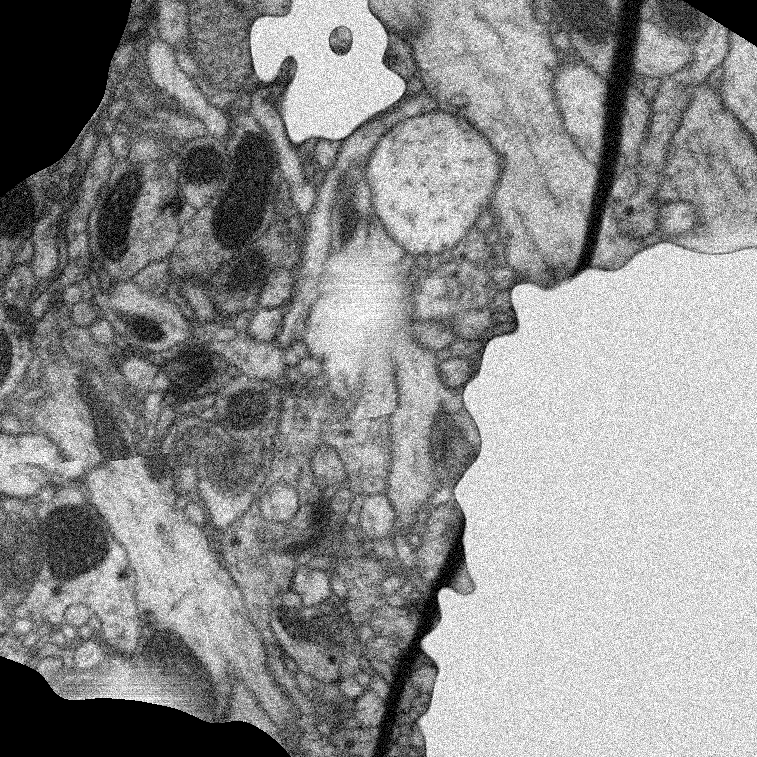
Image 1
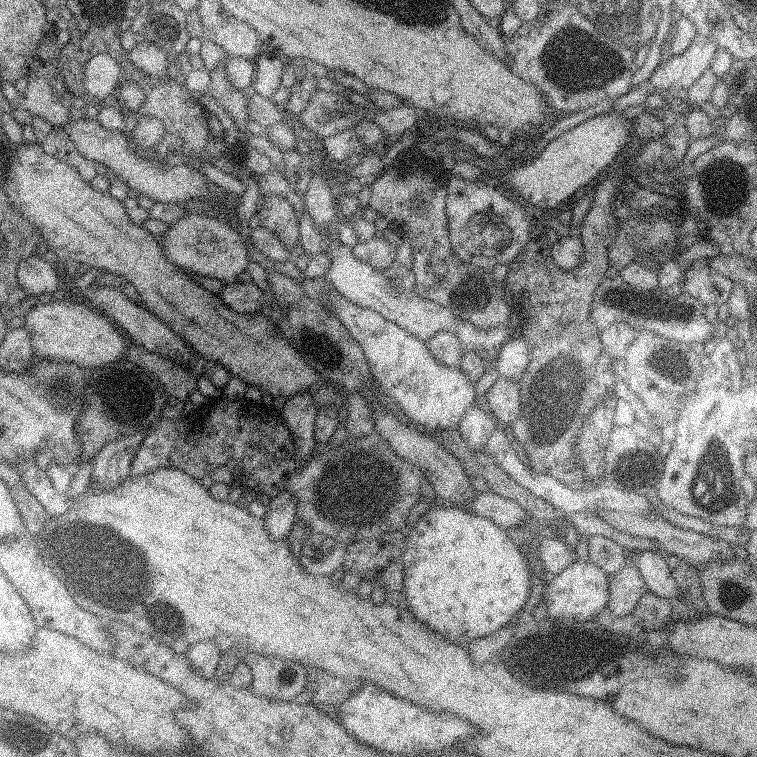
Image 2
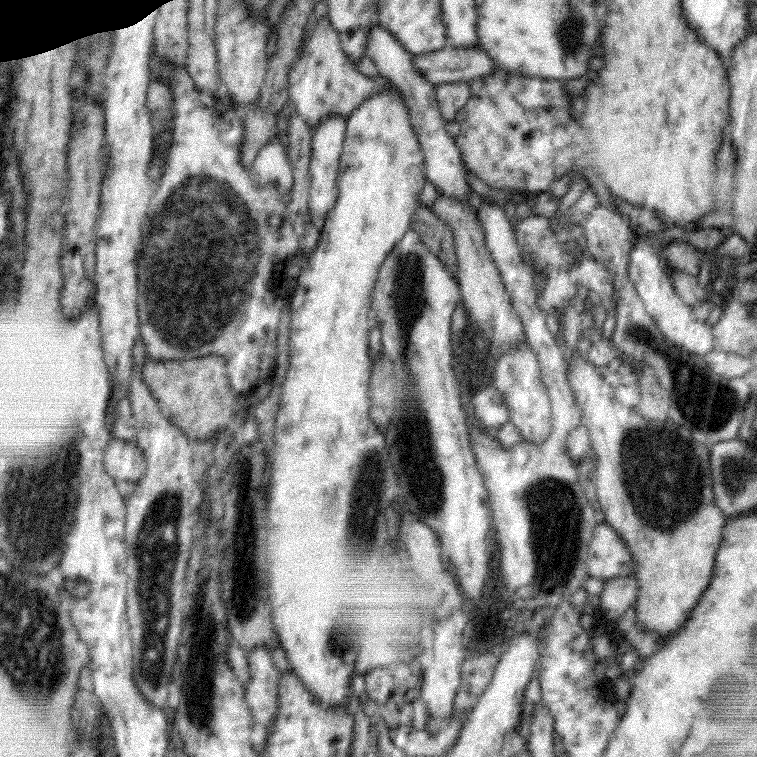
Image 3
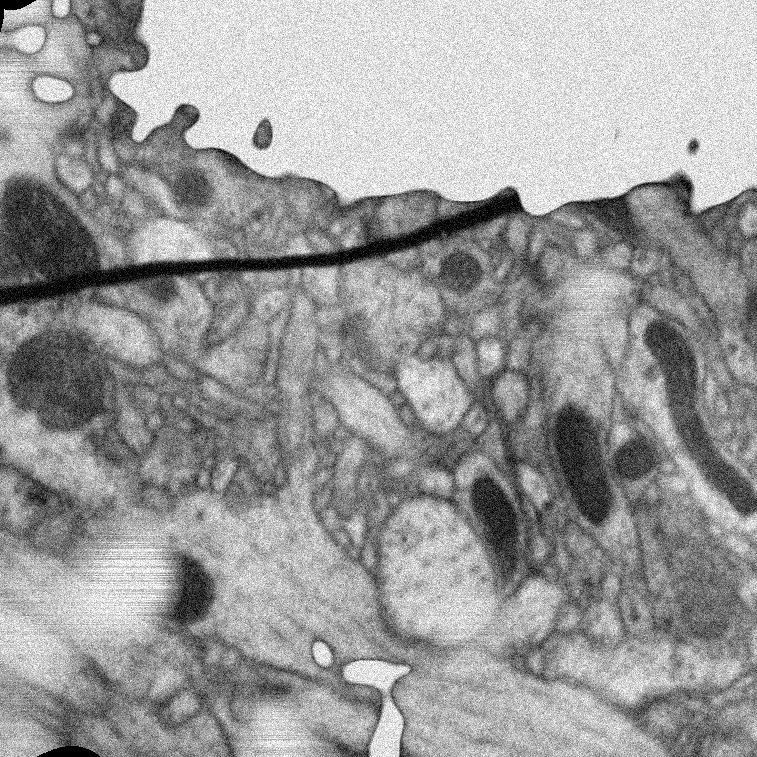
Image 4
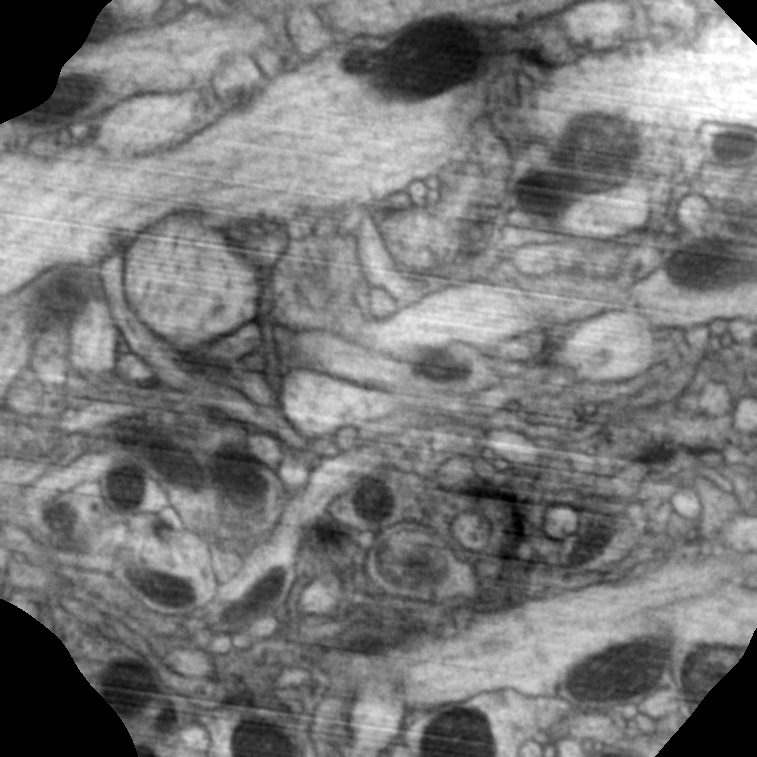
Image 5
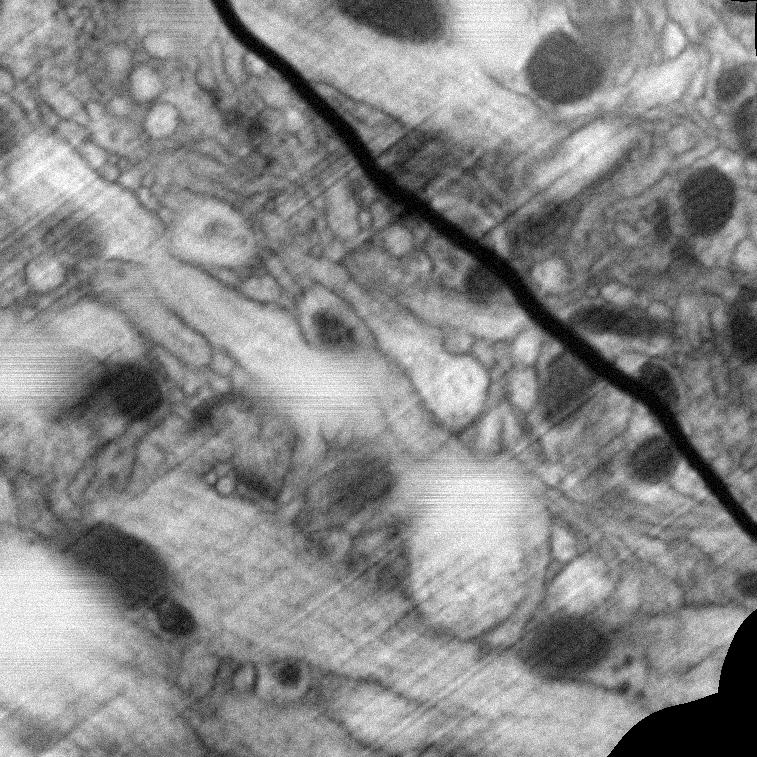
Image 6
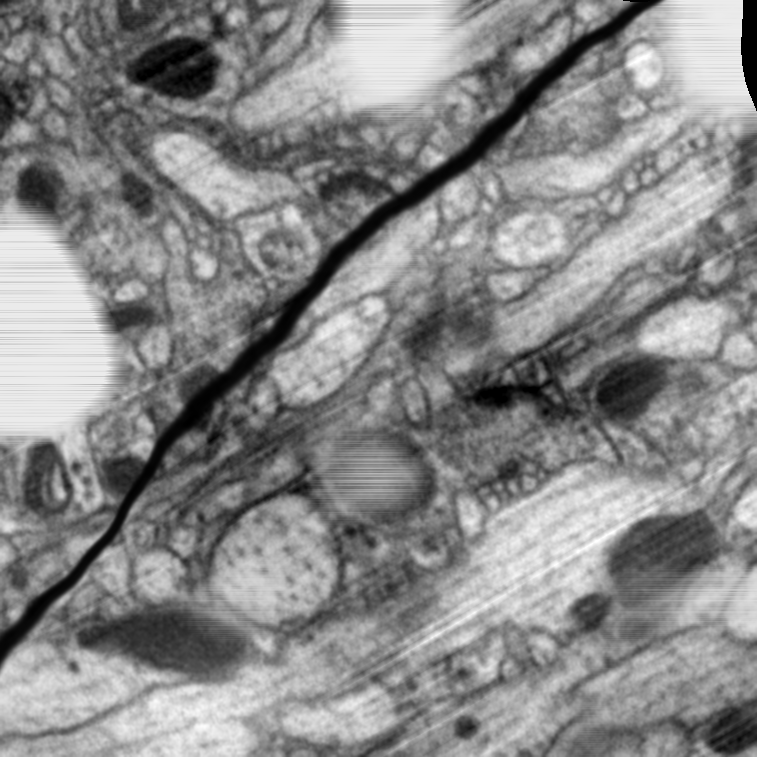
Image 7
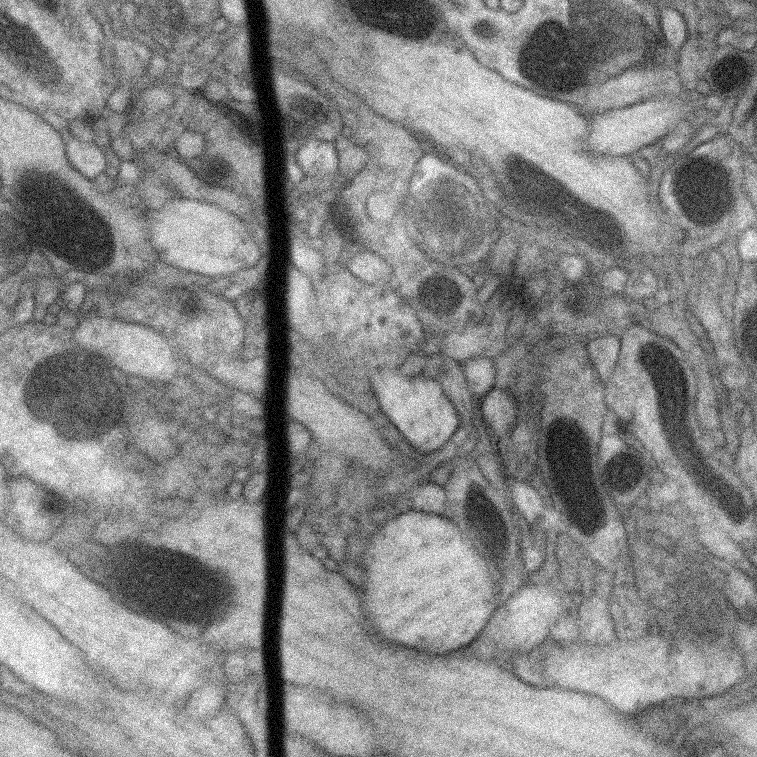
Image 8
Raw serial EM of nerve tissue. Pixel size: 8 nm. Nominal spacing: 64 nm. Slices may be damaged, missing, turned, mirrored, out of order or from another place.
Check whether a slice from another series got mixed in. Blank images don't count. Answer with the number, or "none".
3

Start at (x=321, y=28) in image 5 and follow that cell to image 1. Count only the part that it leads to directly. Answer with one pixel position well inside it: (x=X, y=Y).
(x=678, y=216)

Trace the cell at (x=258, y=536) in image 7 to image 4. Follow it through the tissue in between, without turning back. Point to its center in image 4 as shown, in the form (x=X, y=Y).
(x=436, y=583)

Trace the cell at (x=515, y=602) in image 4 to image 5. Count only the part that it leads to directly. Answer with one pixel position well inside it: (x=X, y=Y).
(x=93, y=336)

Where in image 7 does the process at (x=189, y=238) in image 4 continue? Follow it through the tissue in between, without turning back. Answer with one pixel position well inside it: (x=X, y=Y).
(x=527, y=240)

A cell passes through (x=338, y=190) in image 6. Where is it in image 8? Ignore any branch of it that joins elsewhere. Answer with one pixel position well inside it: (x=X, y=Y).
(x=301, y=254)

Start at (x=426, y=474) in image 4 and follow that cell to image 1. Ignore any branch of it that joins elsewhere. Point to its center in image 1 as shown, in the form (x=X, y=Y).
(x=383, y=248)

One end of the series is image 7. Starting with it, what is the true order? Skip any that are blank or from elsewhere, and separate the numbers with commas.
7, 2, 6, 5, 1, 8, 4

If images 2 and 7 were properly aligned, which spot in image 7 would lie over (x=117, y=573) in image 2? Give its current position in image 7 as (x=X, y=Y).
(x=634, y=568)

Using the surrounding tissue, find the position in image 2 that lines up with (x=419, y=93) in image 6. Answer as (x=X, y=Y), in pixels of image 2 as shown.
(x=432, y=81)

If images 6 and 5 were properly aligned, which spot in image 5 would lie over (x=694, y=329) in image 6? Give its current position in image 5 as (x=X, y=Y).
(x=181, y=656)

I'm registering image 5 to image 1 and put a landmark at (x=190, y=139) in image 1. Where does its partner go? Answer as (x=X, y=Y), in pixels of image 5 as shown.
(x=98, y=492)

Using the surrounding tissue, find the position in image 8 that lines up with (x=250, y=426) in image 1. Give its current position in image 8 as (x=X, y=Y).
(x=426, y=283)

